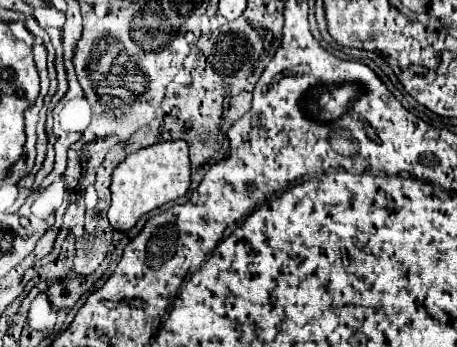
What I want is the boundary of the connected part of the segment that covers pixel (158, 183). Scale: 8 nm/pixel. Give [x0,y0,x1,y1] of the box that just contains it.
[108,139,190,231]

